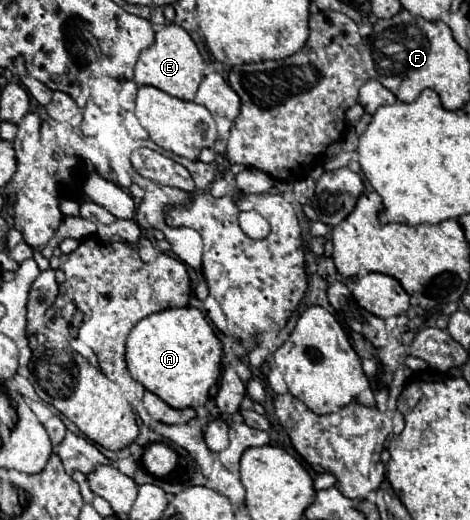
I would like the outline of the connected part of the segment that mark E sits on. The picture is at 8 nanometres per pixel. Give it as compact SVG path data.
M166 24L154 34L154 42L140 52L134 68L134 82L138 86L154 86L174 98L194 100L194 94L204 78L206 64L190 34L178 24Z

